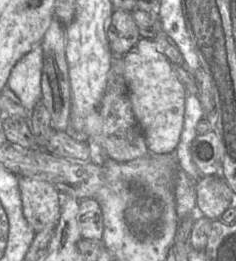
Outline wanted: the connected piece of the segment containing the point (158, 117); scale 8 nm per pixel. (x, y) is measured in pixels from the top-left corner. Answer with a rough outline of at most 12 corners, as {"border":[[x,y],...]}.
{"border":[[154,40],[124,57],[149,151],[175,152],[187,90]]}

